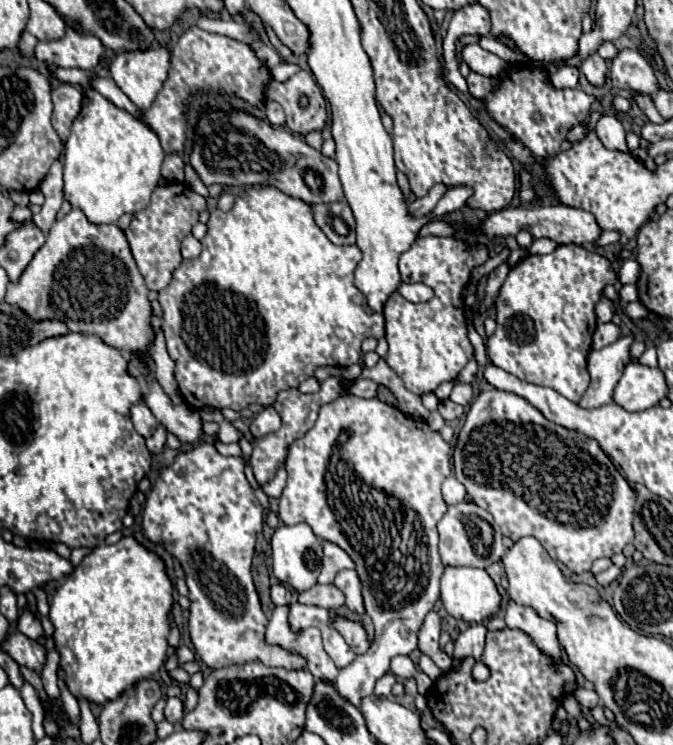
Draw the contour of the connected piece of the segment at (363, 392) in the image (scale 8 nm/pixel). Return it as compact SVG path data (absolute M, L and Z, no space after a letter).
M356 380L348 392L354 394L354 396L360 396L360 398L376 398L376 390L378 390L378 384L372 382L372 380Z

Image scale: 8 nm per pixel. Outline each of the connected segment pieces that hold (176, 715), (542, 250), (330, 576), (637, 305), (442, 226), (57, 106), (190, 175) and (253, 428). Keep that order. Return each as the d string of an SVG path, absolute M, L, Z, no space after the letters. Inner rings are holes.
M168 698L168 700L166 700L164 716L166 716L166 720L170 720L172 724L180 722L182 716L184 716L184 704L182 704L182 700L180 700L180 698Z
M536 238L534 244L530 246L530 254L548 254L556 248L556 244L550 240L550 238Z
M324 542L324 558L322 558L322 574L318 576L318 584L332 584L336 574L344 568L354 568L352 558L336 544Z
M630 302L628 306L626 306L626 314L632 318L632 320L640 320L640 318L644 318L646 314L648 314L648 308L642 304L642 302Z
M432 220L420 228L418 236L452 236L456 234L456 228L442 220Z
M60 84L52 90L52 126L58 132L60 140L66 140L70 134L70 126L80 114L82 108L82 86L78 84Z
M190 164L184 166L184 172L186 172L186 184L188 184L194 192L198 192L198 194L202 194L202 196L208 196L208 188L204 186L204 182L202 182L200 176L196 174L196 170L192 170Z
M268 406L266 410L262 410L262 412L252 420L252 424L250 424L250 432L252 432L254 438L262 438L262 436L266 436L266 434L272 434L272 432L276 432L278 428L280 428L280 416L278 416L278 412L276 412L272 406Z

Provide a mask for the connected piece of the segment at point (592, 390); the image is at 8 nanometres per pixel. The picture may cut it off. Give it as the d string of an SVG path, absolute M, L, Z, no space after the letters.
M620 336L614 344L588 354L587 369L592 382L578 402L580 408L600 408L612 402L612 392L622 376L624 366L630 362L630 346L632 336Z

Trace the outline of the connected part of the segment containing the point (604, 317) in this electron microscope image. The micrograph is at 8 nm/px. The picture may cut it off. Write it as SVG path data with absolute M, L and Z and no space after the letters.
M602 298L596 304L596 316L598 316L598 322L610 322L612 320L612 302Z

